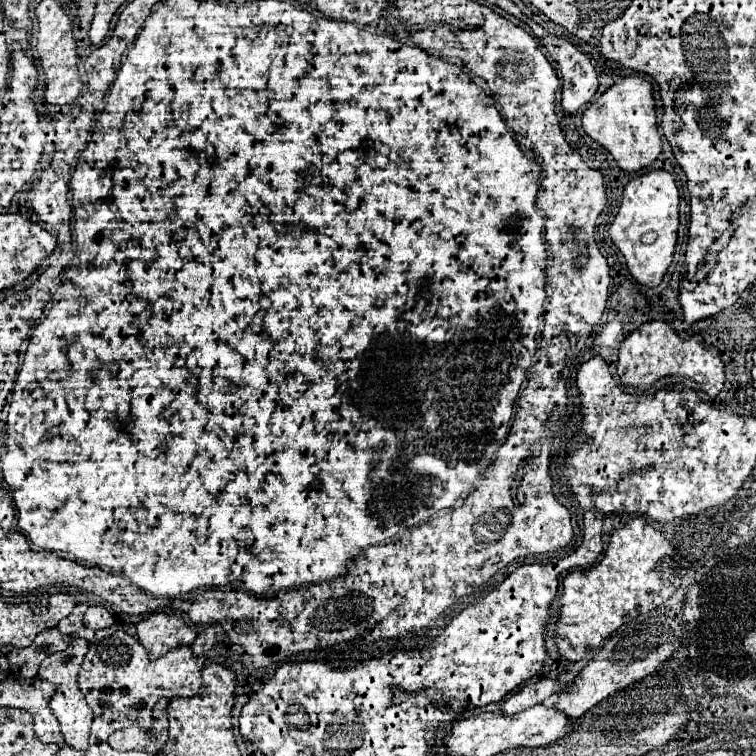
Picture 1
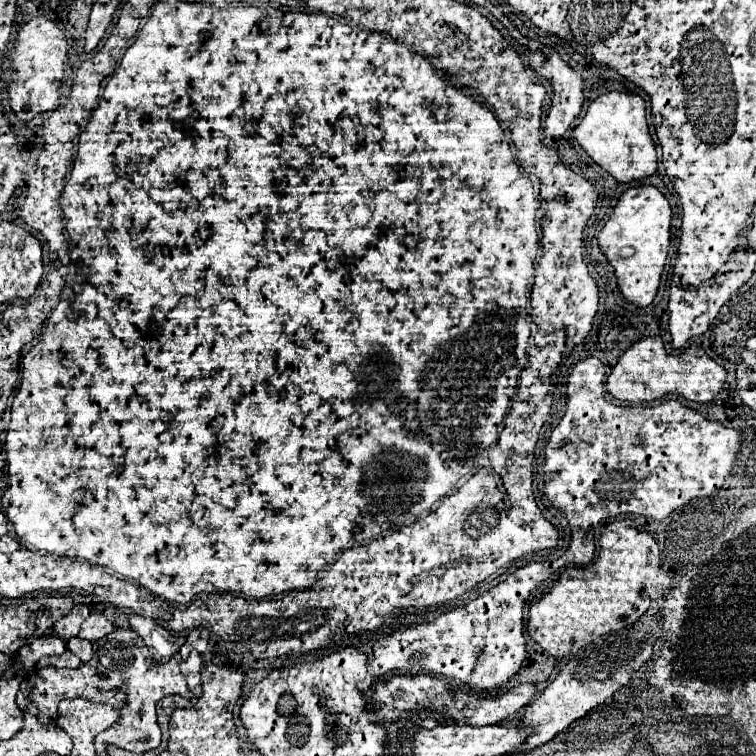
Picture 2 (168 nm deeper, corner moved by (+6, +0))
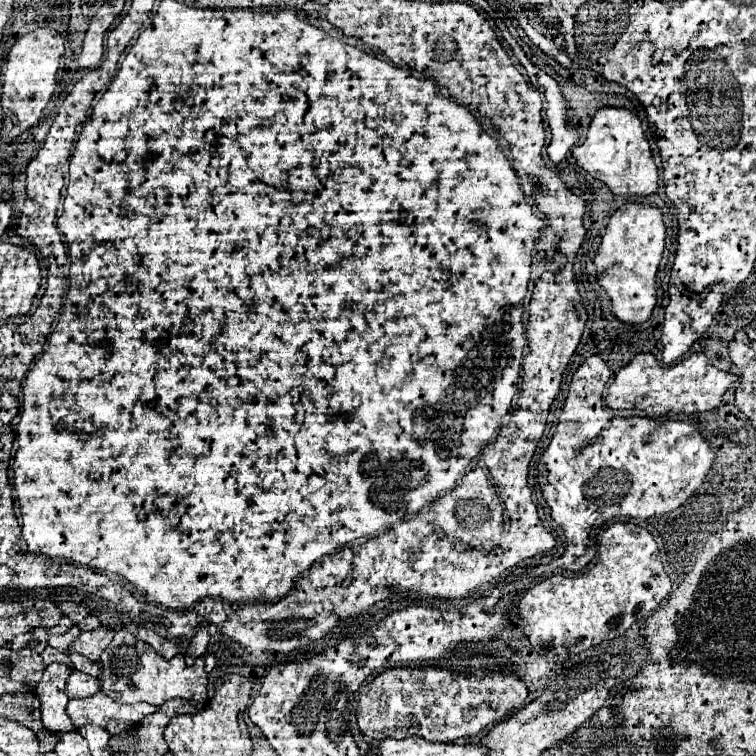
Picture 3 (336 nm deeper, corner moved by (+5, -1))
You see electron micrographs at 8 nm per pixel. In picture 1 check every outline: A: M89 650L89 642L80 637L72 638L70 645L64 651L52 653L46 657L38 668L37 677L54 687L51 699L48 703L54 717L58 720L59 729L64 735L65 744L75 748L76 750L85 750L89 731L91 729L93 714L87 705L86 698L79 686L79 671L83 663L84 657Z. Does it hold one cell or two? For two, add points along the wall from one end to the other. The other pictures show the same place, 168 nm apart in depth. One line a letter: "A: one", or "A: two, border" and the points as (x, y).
A: one

